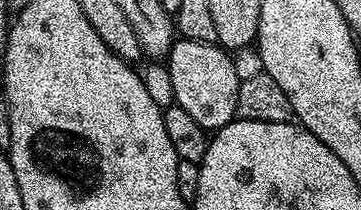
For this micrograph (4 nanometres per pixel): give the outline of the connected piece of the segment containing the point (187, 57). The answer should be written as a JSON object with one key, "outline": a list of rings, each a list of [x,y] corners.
{"outline":[[[178,37],[174,41],[173,47],[169,49],[167,63],[169,62],[169,86],[173,89],[172,101],[179,108],[184,108],[204,130],[216,132],[237,118],[241,79],[235,74],[233,57],[234,55],[230,51],[223,50],[214,43],[187,40],[182,37]]]}

